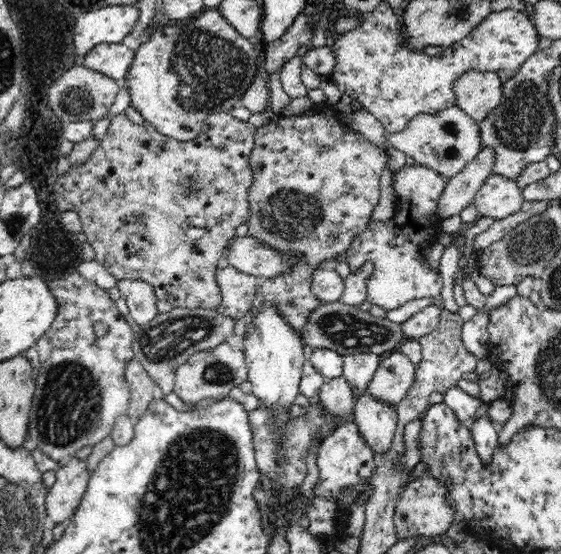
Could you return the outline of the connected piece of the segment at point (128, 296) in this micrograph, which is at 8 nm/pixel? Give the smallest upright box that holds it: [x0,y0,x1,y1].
[117,278,157,324]

